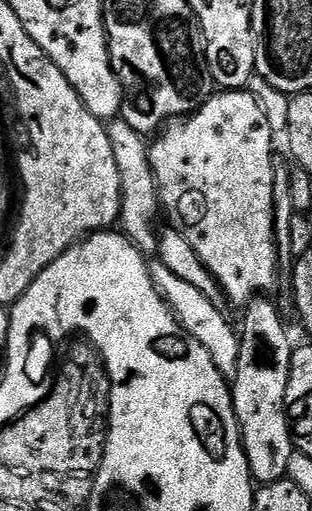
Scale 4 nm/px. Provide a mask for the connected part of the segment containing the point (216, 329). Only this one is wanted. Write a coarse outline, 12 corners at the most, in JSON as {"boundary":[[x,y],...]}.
{"boundary":[[169,266],[151,281],[223,376],[237,374],[239,332]]}

